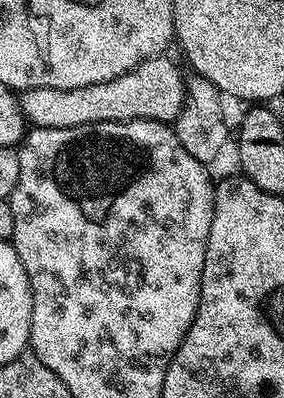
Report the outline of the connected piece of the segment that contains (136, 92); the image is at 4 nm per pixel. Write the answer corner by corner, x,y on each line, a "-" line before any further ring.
164,54
156,55
125,75
99,85
87,85
83,89
27,89
19,95
21,111
33,127
47,129
71,129
92,123
126,123
132,119
154,119
160,123
172,124
185,104
187,79
186,76
181,76
180,69
171,60
165,58
169,57

